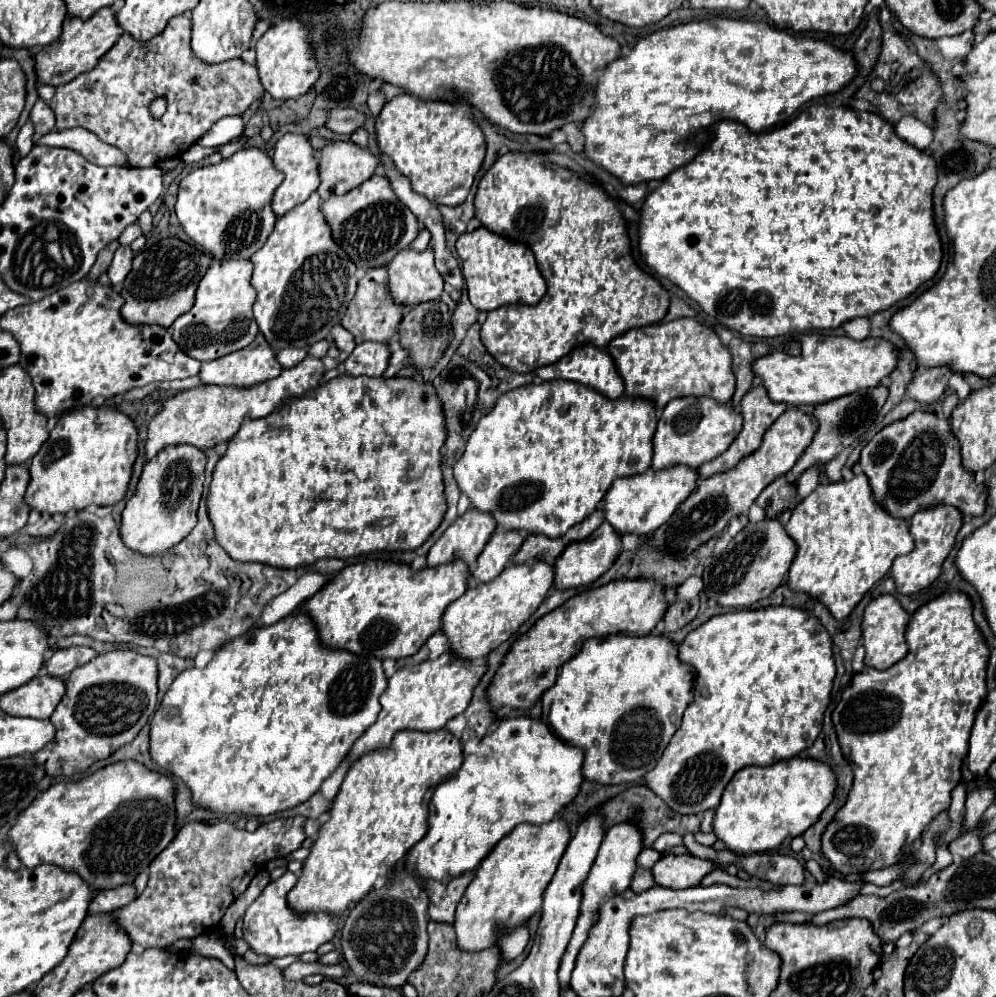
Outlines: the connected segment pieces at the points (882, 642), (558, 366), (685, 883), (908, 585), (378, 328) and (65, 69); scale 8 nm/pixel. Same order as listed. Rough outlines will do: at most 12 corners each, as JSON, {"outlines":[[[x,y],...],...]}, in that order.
{"outlines":[[[892,594],[864,612],[866,666],[886,670],[908,654],[910,614]],[[584,344],[536,370],[542,380],[572,380],[606,398],[622,396],[610,354]],[[692,854],[662,856],[654,880],[664,888],[694,888],[714,864]],[[934,506],[910,520],[916,546],[890,570],[900,594],[942,574],[962,512]],[[386,268],[358,282],[342,326],[356,342],[384,342],[404,308],[386,296]],[[112,8],[68,16],[36,56],[38,84],[88,72],[122,36]]]}

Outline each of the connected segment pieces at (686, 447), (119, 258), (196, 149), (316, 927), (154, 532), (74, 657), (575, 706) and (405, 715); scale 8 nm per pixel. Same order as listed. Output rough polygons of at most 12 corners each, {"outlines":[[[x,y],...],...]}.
{"outlines":[[[670,400],[652,468],[698,468],[742,430],[732,402]],[[120,246],[108,268],[114,286],[124,282],[132,268],[134,252]],[[192,145],[181,158],[186,164],[199,162],[213,153],[213,149]],[[290,870],[244,916],[256,954],[316,952],[338,930],[332,914],[288,906]],[[206,454],[148,460],[122,512],[122,540],[168,552],[196,526]],[[88,646],[56,648],[44,672],[68,676],[98,652]],[[666,636],[590,638],[542,720],[586,780],[650,772],[694,700]],[[486,662],[400,668],[376,722],[350,752],[388,746],[398,730],[432,732],[466,710]]]}

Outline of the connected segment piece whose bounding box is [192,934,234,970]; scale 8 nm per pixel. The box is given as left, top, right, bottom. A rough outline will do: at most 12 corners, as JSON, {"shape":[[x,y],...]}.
{"shape":[[196,936],[192,952],[218,958],[234,970],[234,958],[222,936]]}

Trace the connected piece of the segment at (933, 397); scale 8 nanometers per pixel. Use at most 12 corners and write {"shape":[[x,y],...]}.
{"shape":[[920,368],[906,392],[922,404],[942,398],[952,372]]}

